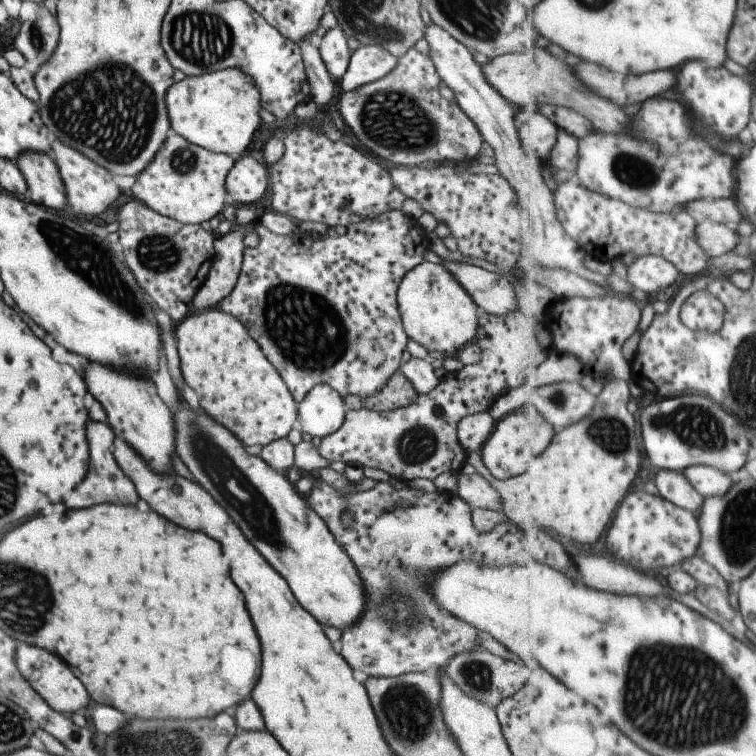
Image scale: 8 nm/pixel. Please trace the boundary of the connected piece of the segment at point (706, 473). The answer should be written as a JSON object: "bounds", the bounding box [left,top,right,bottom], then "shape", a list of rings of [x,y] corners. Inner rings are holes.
{"bounds":[684,466,733,500],"shape":[[[694,466],[684,470],[686,479],[702,494],[705,500],[720,497],[729,492],[733,480],[728,472],[718,471],[713,467]]]}

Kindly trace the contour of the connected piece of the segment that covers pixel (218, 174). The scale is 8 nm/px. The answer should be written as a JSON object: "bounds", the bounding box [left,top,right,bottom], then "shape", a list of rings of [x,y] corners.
{"bounds":[130,136,234,225],"shape":[[[167,136],[157,158],[135,177],[130,190],[137,200],[157,214],[181,224],[199,225],[213,216],[220,217],[226,193],[224,178],[234,162],[228,154],[212,153],[187,142],[182,136]]]}

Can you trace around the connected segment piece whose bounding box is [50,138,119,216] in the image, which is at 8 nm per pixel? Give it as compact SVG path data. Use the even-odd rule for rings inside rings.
M51 139L50 156L56 164L67 206L71 208L73 214L97 216L119 196L119 187L113 182L113 176L109 172L105 172L103 168L99 168L97 164L93 164L91 160L87 160L85 156L81 156L79 152L75 152L60 140Z

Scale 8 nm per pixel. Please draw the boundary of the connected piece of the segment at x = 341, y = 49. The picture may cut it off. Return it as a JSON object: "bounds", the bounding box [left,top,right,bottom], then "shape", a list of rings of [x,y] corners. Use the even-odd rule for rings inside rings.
{"bounds":[317,26,351,78],"shape":[[[337,26],[326,30],[317,42],[320,59],[326,72],[331,74],[333,78],[339,78],[345,72],[351,54],[347,49],[346,38]]]}

